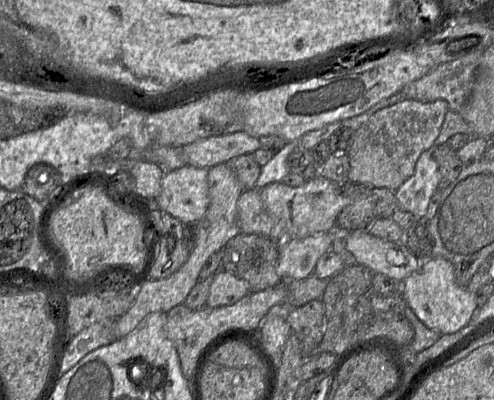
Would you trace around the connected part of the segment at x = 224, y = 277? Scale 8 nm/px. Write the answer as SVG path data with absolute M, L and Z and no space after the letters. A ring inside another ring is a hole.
M220 270L215 274L210 286L206 306L215 308L232 305L249 293L251 287L245 280Z

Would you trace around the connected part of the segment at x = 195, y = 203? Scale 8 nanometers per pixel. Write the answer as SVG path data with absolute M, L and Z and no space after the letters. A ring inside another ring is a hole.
M185 165L165 171L157 207L180 220L184 225L195 226L205 215L209 203L207 168Z

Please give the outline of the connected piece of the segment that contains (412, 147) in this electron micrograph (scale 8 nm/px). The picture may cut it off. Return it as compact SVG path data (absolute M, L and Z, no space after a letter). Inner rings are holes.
M406 99L377 111L364 125L353 132L352 143L346 152L350 161L348 181L369 188L397 190L413 175L420 155L434 146L445 116L449 110L449 105L444 100L421 102L418 100Z

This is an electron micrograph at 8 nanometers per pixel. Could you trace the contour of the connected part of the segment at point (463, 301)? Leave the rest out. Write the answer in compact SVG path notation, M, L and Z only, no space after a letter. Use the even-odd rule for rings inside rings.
M442 257L422 259L419 269L400 283L400 291L417 317L441 334L452 334L465 327L478 307L476 293L456 282L453 265Z

